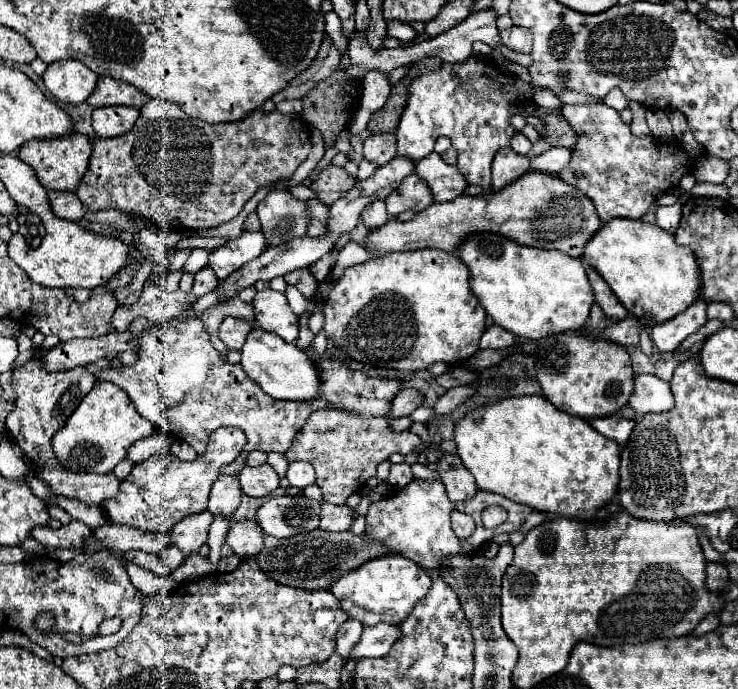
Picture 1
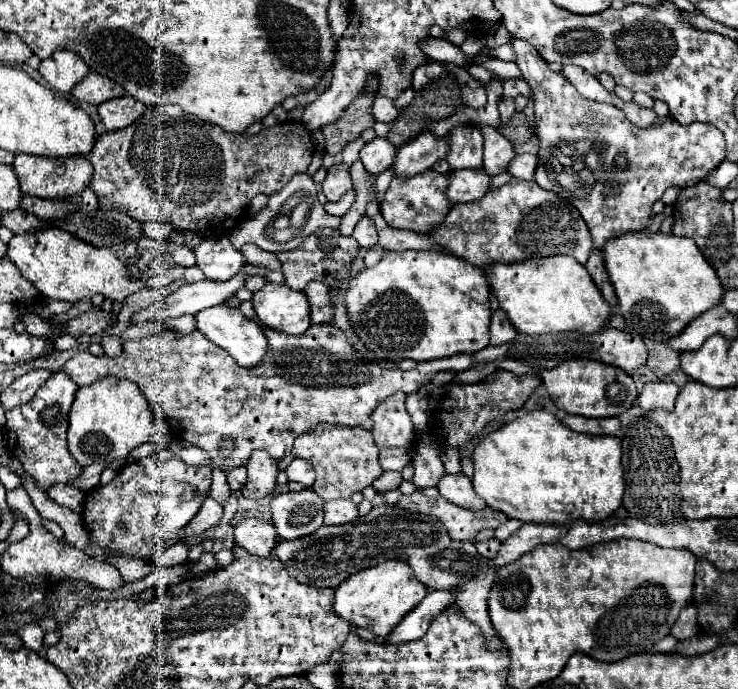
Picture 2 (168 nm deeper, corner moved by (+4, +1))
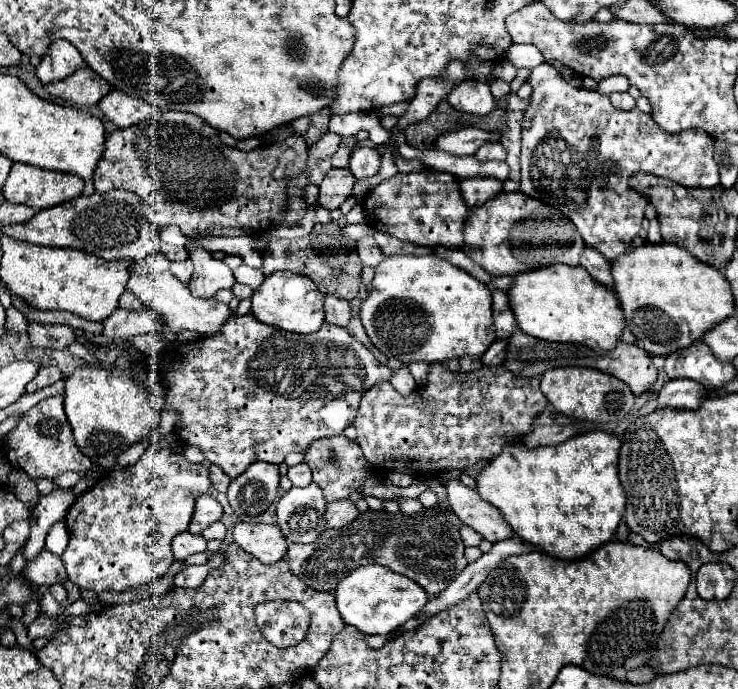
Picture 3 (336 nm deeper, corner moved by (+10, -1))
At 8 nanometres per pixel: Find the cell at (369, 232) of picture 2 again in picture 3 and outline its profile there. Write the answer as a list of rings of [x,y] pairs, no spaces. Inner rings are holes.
[[[367,235],[359,241],[359,247],[357,247],[357,253],[361,257],[361,263],[365,267],[377,267],[381,261],[383,261],[383,253],[381,253],[381,247],[375,243],[373,235]]]

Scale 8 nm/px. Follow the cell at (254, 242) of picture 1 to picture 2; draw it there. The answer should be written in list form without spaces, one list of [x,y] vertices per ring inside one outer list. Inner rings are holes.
[[[227,237],[203,239],[191,249],[197,257],[199,269],[205,273],[207,279],[213,281],[227,281],[245,265],[245,255],[239,249],[231,247],[231,241]]]

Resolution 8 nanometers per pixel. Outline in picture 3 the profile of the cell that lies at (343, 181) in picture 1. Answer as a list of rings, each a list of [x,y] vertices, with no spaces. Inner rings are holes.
[[[329,169],[319,185],[319,205],[325,209],[339,209],[339,205],[353,193],[355,177],[349,169]]]

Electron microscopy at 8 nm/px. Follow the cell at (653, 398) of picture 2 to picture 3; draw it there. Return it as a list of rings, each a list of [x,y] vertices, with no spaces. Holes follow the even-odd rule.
[[[673,379],[659,391],[659,405],[671,409],[697,409],[701,405],[701,399],[707,397],[709,389],[705,389],[705,385],[691,379]]]

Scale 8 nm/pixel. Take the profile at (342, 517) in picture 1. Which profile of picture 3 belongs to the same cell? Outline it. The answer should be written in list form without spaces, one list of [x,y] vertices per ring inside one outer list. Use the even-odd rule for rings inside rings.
[[[349,499],[333,501],[327,505],[327,511],[325,511],[325,521],[327,521],[327,527],[331,527],[331,529],[341,529],[341,527],[353,523],[353,519],[357,519],[357,517],[359,517],[359,511],[357,511],[355,503]]]

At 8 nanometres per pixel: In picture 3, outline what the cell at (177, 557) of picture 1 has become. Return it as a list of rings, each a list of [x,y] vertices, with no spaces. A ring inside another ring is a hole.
[[[185,531],[177,535],[177,539],[173,539],[173,553],[177,561],[185,561],[189,555],[199,551],[207,551],[207,541],[203,539],[203,535],[193,535]]]

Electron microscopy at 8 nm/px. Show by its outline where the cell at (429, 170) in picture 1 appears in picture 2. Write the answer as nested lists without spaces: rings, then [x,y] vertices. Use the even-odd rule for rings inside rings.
[[[451,171],[449,175],[449,187],[447,187],[447,199],[451,203],[465,203],[465,201],[477,201],[489,191],[489,177],[485,171]]]

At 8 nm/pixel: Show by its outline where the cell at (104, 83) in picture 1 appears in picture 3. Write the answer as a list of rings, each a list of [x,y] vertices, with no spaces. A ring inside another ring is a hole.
[[[81,67],[73,75],[43,85],[49,95],[61,97],[65,101],[77,103],[77,105],[97,105],[109,91],[109,83],[101,79],[101,75],[93,73],[89,67]]]

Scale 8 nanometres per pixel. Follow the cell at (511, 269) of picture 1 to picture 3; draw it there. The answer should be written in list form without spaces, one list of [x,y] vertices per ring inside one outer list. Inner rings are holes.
[[[557,263],[521,273],[509,289],[509,303],[521,331],[527,335],[557,343],[581,343],[597,353],[609,353],[625,329],[617,293],[601,287],[583,267]]]

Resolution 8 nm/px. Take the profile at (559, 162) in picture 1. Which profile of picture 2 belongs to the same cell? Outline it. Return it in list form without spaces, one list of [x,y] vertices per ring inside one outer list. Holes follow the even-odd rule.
[[[533,153],[517,155],[517,157],[509,163],[507,171],[509,171],[513,177],[517,177],[517,179],[531,181],[533,175],[535,175],[535,161],[537,161],[537,157],[535,157]]]

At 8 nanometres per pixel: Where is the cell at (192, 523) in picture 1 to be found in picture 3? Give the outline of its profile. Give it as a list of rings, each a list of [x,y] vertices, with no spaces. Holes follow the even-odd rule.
[[[201,495],[201,497],[197,499],[197,505],[195,505],[195,513],[193,513],[189,531],[197,535],[197,533],[201,533],[205,527],[209,527],[213,521],[219,521],[221,515],[223,515],[221,505],[219,505],[211,495]]]

